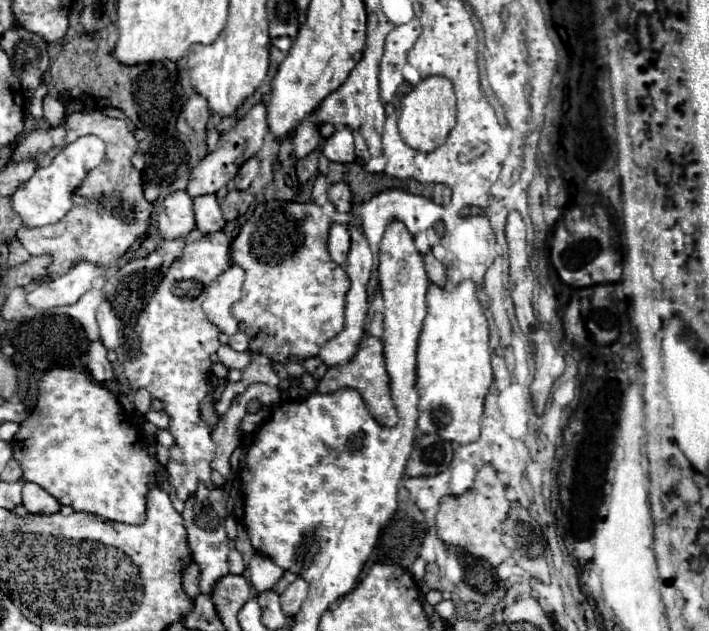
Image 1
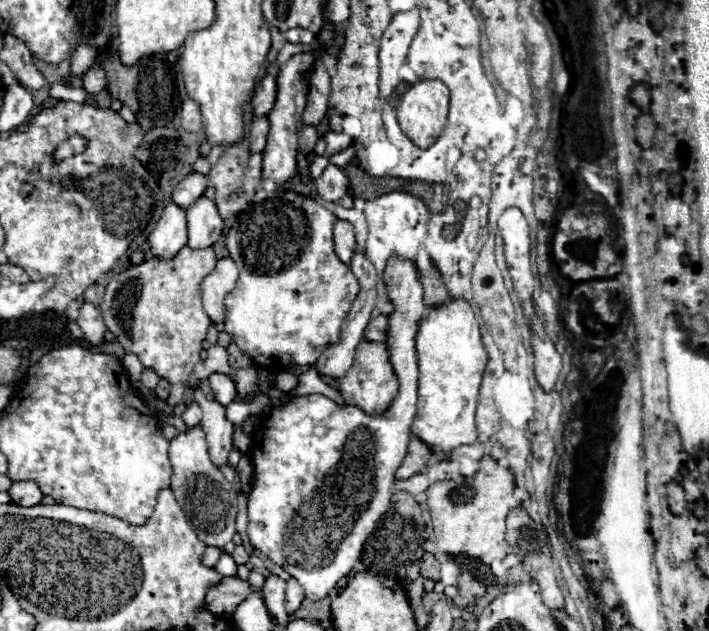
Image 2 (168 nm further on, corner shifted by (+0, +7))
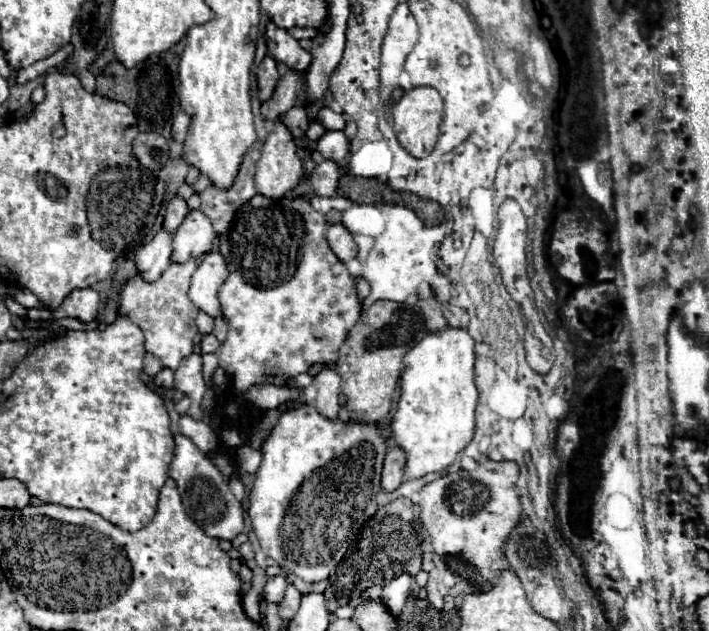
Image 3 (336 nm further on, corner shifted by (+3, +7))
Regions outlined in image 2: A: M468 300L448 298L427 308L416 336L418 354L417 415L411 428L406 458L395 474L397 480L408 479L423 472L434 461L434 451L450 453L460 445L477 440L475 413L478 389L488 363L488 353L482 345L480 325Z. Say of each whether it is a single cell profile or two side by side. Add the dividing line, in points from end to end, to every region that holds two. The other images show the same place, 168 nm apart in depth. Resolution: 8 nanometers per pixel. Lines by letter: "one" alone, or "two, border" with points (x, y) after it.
A: two, border (411, 434), (421, 438), (434, 450)

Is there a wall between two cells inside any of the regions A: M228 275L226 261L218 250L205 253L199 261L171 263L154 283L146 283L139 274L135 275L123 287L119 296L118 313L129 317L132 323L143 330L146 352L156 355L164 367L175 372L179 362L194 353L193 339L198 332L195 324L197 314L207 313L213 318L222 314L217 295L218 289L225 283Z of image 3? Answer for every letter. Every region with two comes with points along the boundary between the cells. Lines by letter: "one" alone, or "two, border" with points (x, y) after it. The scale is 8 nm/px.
A: two, border (199, 261), (192, 273), (187, 291), (188, 298), (199, 312)

